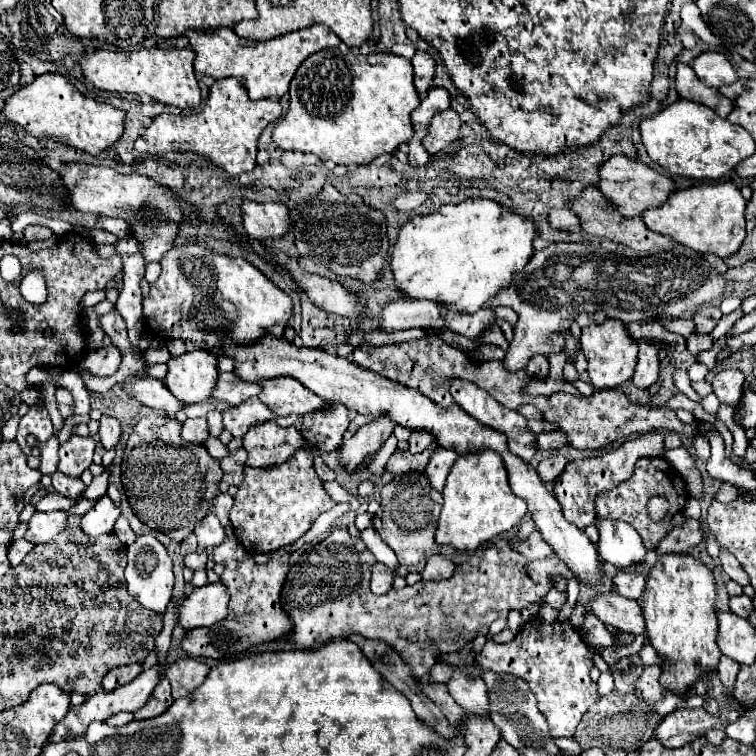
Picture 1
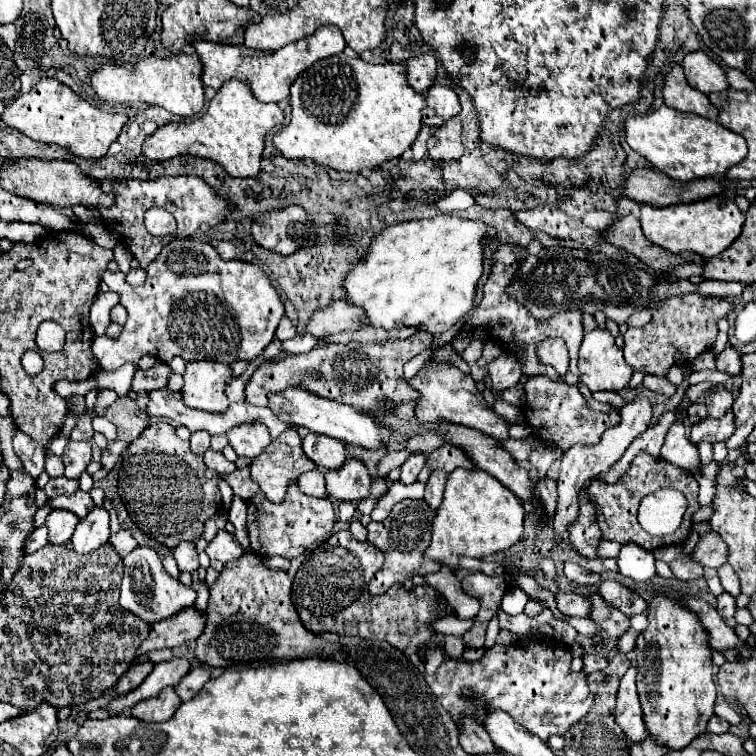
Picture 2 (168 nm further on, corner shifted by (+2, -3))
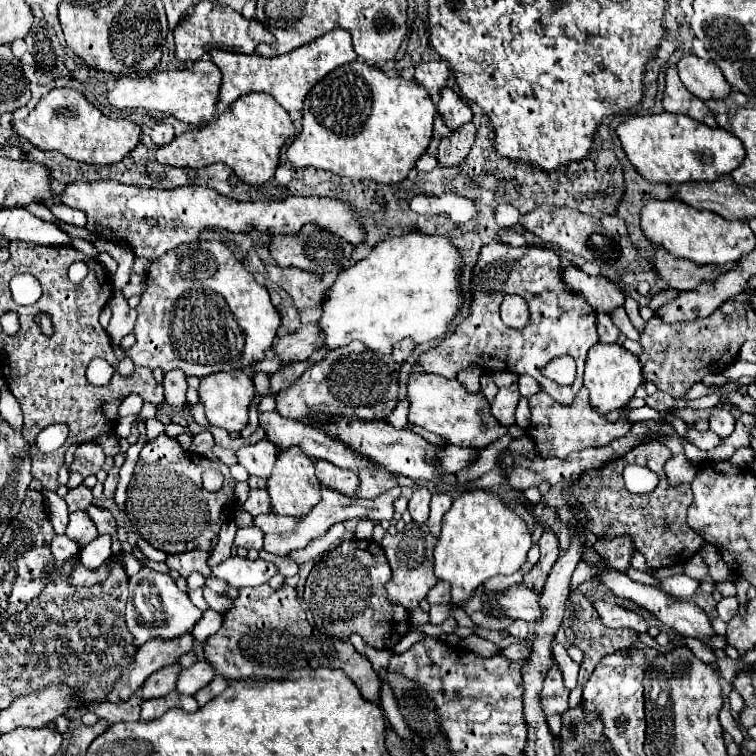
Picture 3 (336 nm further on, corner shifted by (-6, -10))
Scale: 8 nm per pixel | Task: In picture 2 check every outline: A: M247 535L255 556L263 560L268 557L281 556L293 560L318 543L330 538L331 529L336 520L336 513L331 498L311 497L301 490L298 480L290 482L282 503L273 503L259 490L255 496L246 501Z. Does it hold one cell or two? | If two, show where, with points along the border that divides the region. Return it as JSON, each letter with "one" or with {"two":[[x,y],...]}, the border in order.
{"A":"one"}

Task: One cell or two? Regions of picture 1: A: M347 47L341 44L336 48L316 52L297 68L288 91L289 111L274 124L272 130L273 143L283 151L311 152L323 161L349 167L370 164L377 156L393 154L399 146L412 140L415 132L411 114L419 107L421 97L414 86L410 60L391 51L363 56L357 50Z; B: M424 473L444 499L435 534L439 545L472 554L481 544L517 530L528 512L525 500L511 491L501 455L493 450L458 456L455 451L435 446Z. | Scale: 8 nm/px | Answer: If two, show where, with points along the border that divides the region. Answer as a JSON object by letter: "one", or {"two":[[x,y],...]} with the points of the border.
{"A":"one","B":{"two":[[458,456],[446,475],[442,492]]}}

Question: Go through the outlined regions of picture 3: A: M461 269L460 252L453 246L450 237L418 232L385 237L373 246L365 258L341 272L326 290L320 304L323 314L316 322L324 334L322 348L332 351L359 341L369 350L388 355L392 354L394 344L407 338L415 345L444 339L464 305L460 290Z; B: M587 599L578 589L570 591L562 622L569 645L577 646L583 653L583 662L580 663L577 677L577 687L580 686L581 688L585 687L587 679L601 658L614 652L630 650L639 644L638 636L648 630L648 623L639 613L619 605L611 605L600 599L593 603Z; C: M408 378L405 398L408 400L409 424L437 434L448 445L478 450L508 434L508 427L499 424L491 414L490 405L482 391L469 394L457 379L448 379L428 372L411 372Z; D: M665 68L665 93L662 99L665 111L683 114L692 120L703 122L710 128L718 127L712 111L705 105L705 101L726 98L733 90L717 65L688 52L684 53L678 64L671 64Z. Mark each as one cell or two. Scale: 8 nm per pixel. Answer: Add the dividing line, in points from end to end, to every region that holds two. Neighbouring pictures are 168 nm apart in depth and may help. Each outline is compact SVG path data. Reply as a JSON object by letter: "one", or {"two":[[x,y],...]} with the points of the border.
{"A":"one","B":{"two":[[593,603],[592,606],[595,613],[606,626],[614,628],[627,627],[638,635]]},"C":"one","D":{"two":[[676,64],[682,84],[691,93],[704,101]]}}

